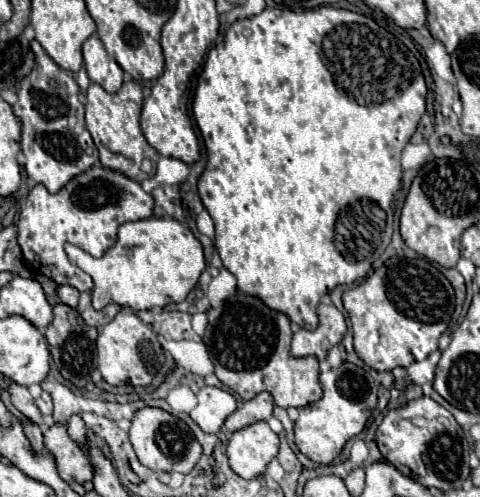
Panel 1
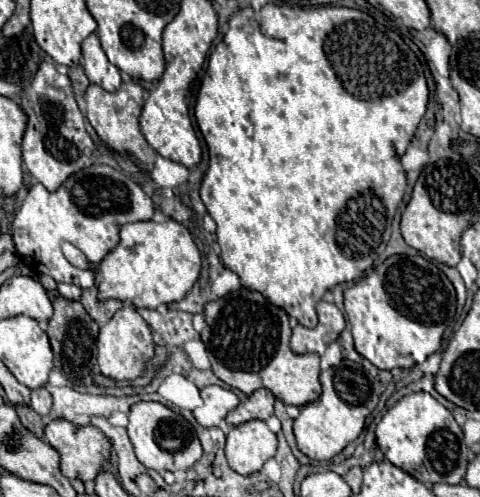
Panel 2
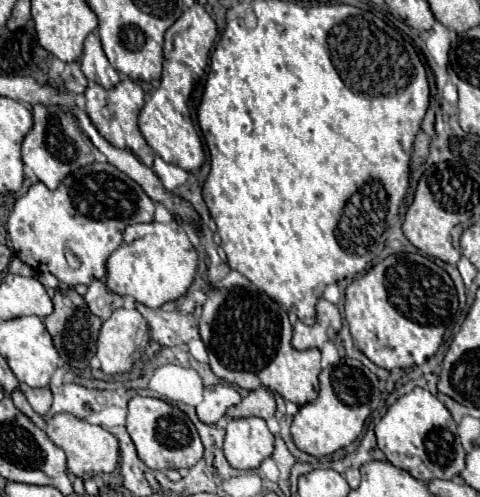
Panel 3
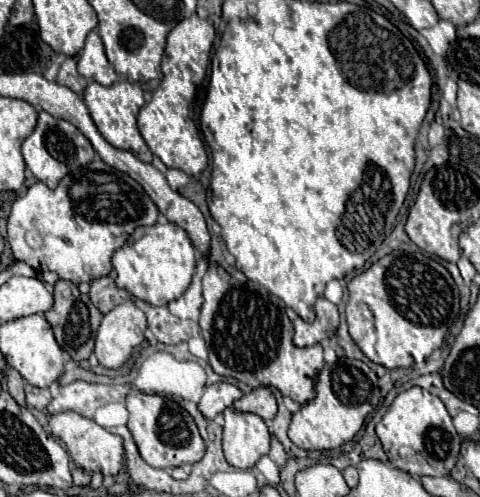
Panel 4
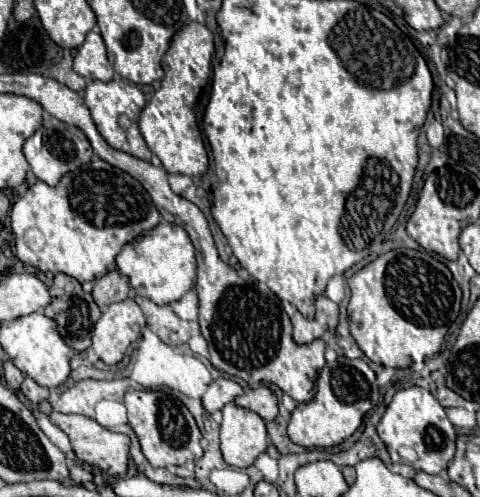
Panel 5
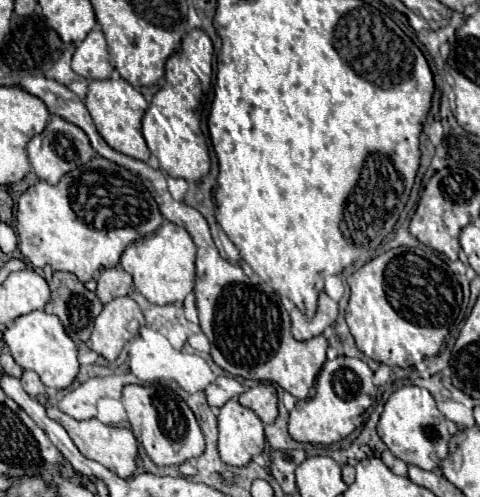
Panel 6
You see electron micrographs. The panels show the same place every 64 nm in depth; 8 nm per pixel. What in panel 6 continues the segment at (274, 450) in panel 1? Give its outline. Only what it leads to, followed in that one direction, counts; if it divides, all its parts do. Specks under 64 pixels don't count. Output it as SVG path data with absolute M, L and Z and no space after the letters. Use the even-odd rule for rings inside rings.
M236 398L228 400L218 414L218 452L230 466L246 466L264 450L262 420Z

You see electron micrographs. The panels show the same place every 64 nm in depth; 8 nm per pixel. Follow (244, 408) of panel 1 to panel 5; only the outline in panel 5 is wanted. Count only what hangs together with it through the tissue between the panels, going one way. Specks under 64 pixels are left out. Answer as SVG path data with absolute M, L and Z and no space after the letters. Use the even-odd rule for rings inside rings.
M258 386L252 388L248 392L244 392L242 396L238 396L234 400L238 406L248 408L252 412L256 412L258 416L262 416L264 422L272 422L278 414L278 404L276 404L276 396L268 386Z

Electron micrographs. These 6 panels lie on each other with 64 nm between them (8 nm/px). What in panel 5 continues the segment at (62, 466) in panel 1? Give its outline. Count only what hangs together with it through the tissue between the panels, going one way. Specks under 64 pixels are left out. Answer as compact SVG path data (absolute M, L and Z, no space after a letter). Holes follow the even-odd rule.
M50 412L50 420L62 428L76 452L76 456L92 466L98 466L110 474L124 476L128 472L128 462L130 462L130 438L120 432L110 432L108 428L100 426L96 420L86 418L86 416L76 416L76 414L60 414L60 412Z

